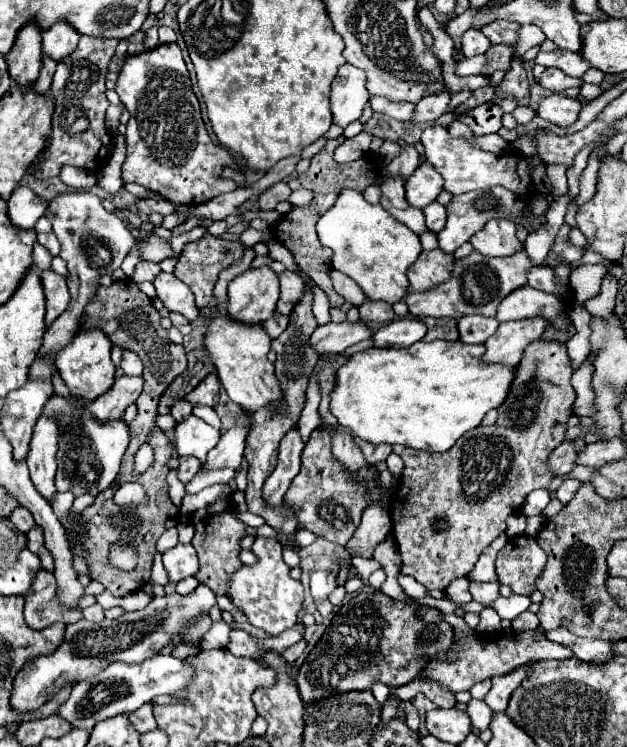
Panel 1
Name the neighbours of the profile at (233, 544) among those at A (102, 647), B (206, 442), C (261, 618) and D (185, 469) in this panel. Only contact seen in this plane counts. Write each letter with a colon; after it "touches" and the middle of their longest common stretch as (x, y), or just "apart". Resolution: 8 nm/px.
A: touches (209, 587)
B: apart
C: touches (228, 579)
D: apart

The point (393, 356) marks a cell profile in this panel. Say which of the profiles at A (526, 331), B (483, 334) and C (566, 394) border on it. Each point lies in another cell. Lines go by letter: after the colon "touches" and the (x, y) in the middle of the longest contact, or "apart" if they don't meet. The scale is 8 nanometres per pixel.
A: touches (495, 362)
B: touches (469, 343)
C: touches (436, 451)

